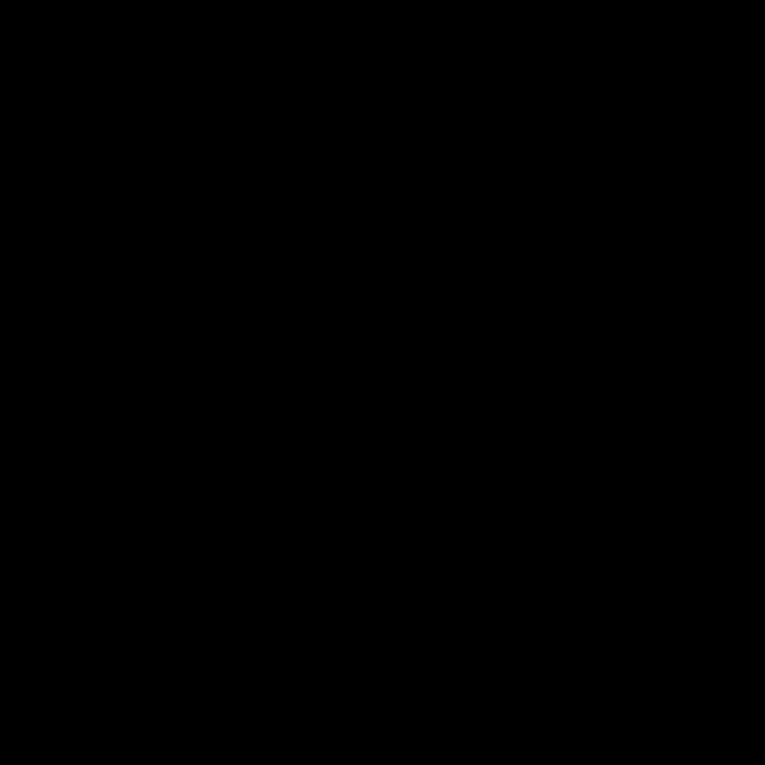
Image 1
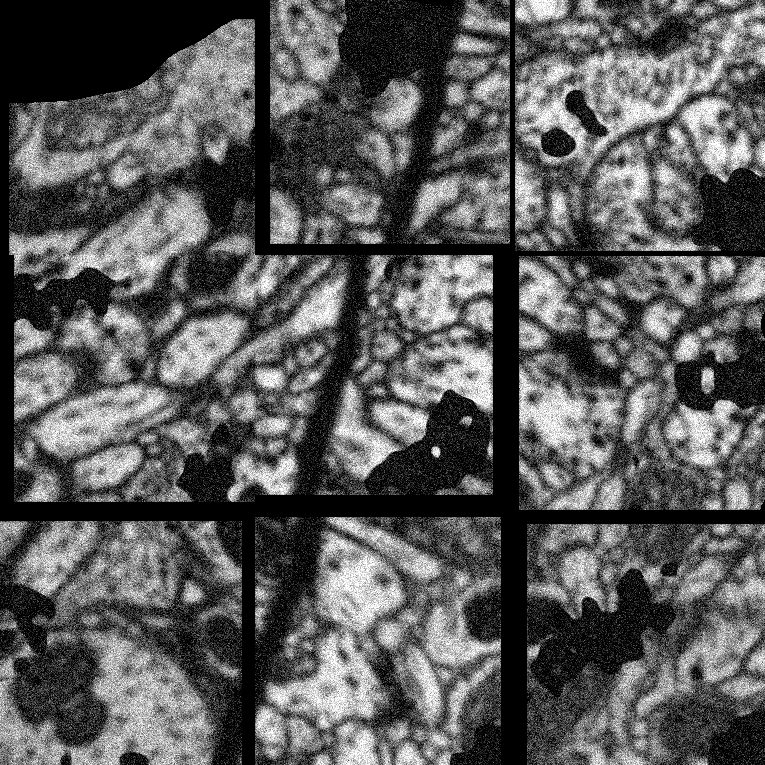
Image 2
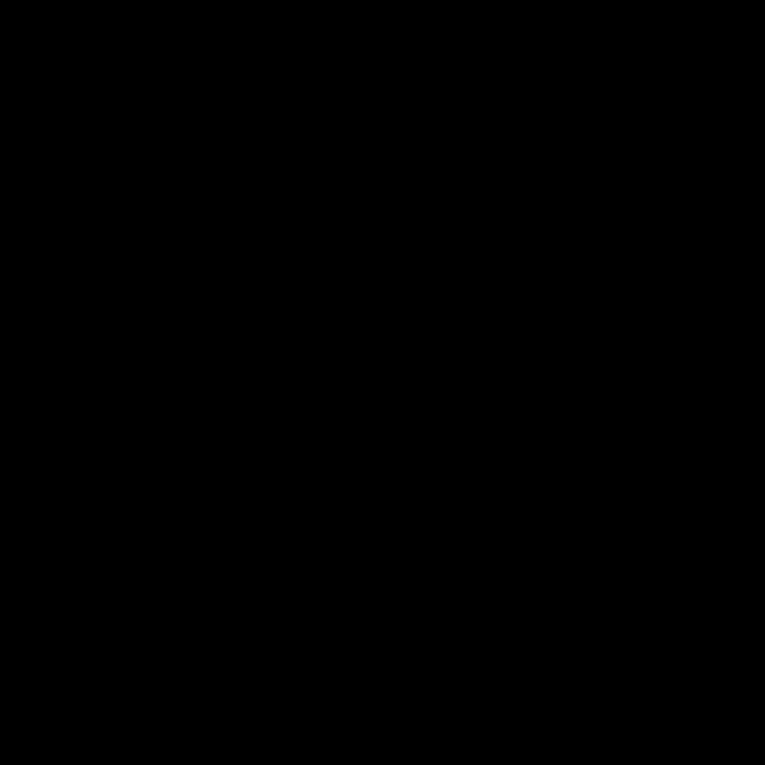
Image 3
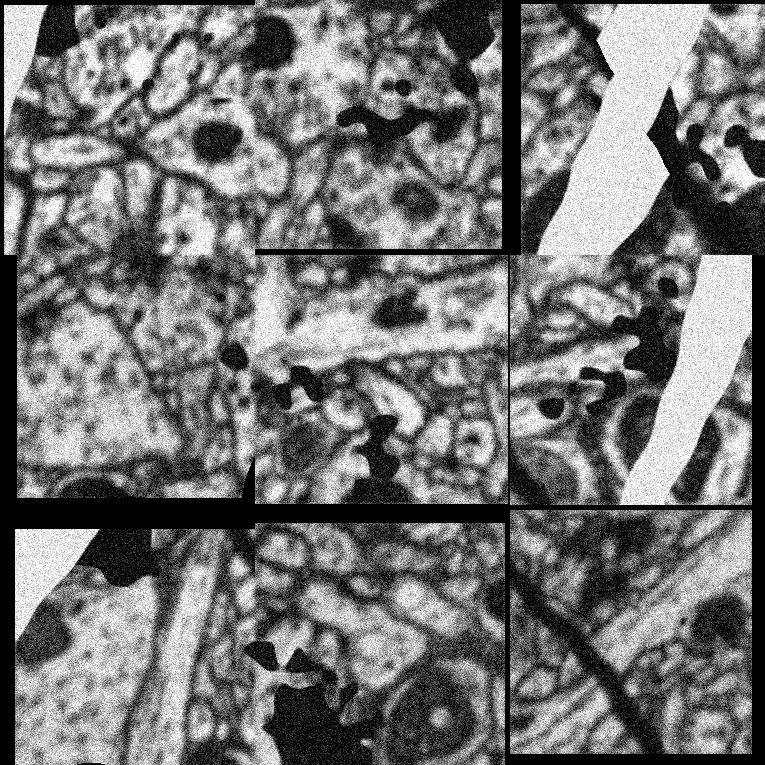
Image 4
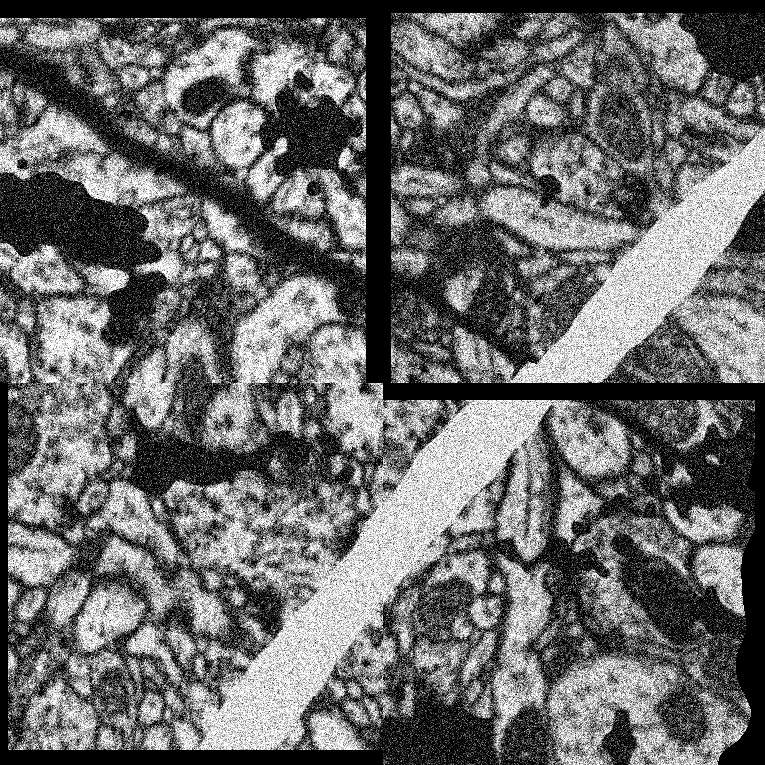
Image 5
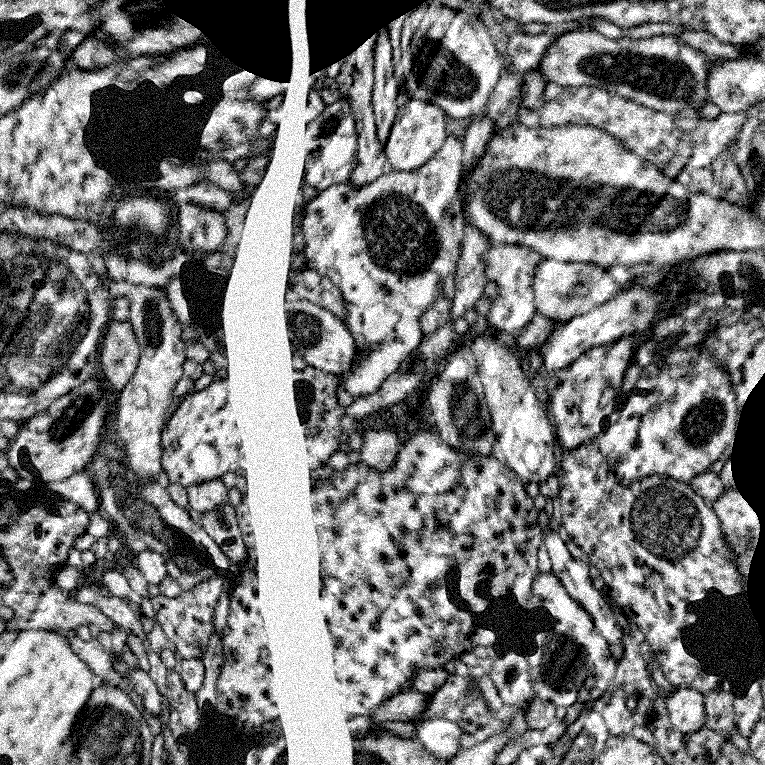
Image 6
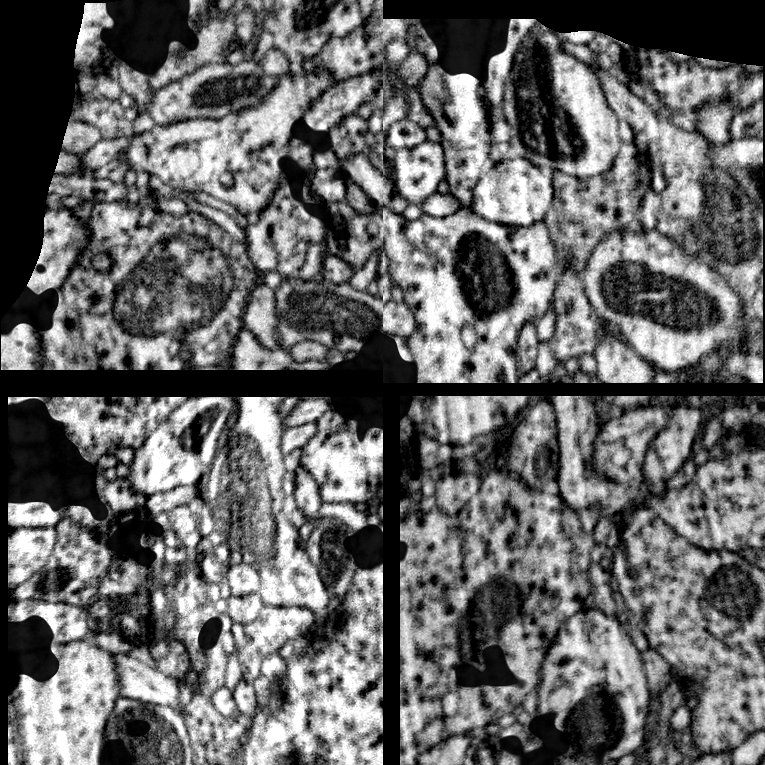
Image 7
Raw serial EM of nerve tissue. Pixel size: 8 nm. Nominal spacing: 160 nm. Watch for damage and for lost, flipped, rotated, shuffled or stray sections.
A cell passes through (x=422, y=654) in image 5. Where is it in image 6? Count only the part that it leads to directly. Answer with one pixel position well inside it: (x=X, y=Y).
(x=187, y=621)

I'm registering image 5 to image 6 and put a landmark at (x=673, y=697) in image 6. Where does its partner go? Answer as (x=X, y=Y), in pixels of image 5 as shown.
(x=19, y=641)

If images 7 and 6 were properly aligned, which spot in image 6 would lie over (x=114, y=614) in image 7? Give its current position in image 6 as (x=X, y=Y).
(x=38, y=616)

